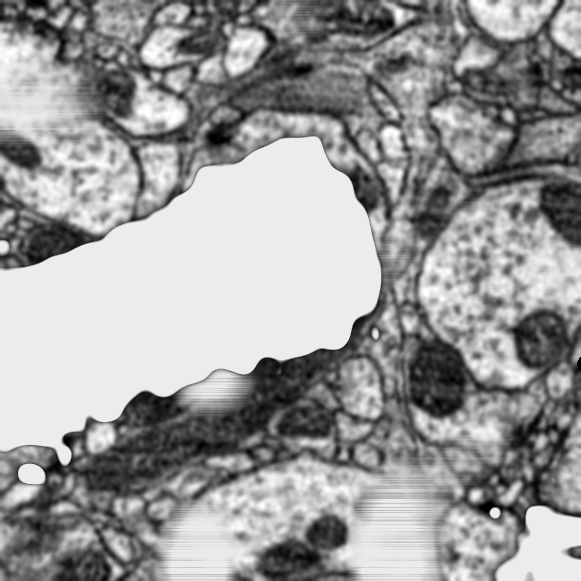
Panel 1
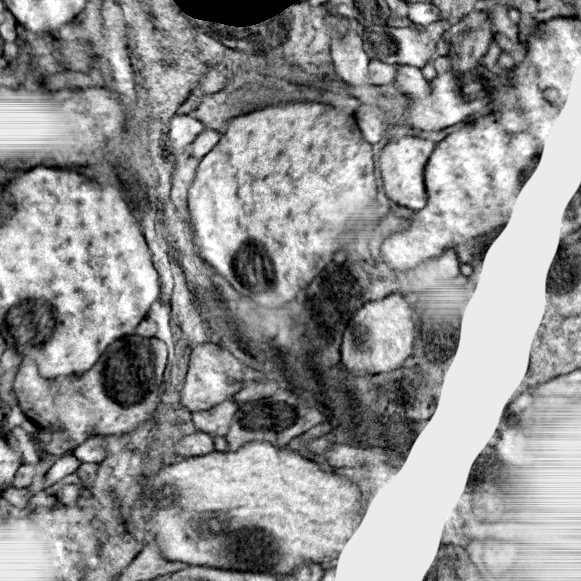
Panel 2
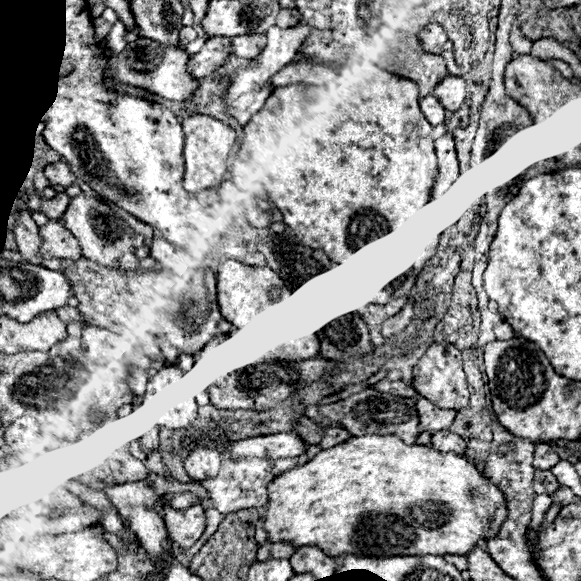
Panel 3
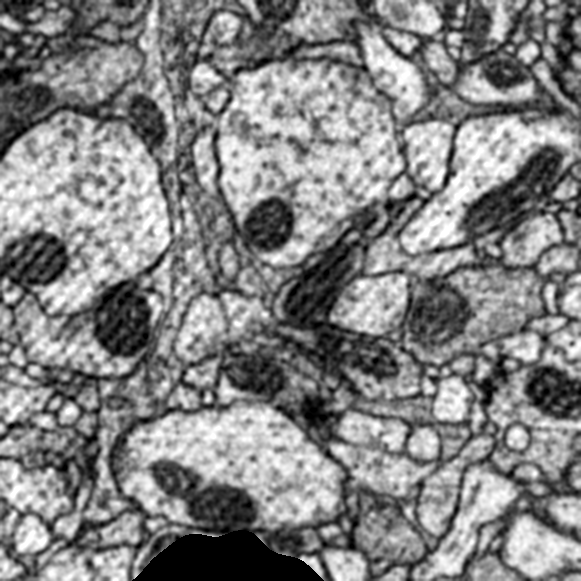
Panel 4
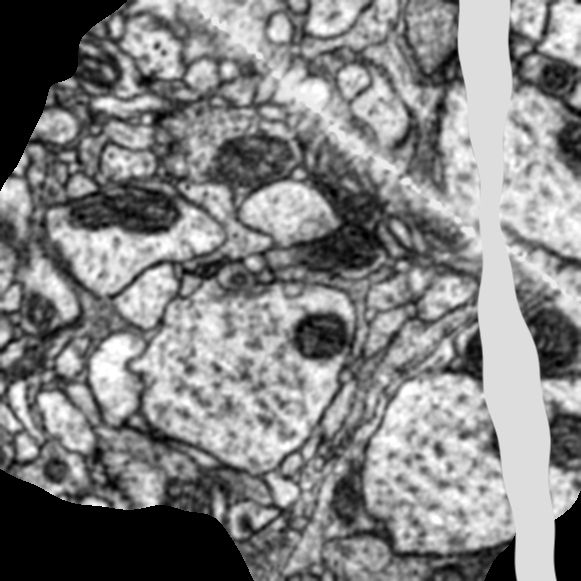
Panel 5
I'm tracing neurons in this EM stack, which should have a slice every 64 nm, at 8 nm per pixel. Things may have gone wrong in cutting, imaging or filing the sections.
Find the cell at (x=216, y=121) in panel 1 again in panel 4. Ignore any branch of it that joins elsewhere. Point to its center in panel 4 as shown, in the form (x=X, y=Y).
(x=348, y=53)

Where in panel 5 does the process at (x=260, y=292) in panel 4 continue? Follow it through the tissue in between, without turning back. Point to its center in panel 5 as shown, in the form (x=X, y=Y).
(x=384, y=296)

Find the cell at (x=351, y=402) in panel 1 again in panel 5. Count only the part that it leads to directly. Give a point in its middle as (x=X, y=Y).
(x=443, y=294)

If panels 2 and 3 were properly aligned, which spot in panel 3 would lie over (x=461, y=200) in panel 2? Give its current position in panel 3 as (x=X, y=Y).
(x=150, y=176)

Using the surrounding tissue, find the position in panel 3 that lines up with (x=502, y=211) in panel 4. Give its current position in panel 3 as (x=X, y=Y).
(x=124, y=201)

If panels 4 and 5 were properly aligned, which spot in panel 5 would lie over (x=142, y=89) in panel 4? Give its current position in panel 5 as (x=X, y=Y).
(x=336, y=518)

